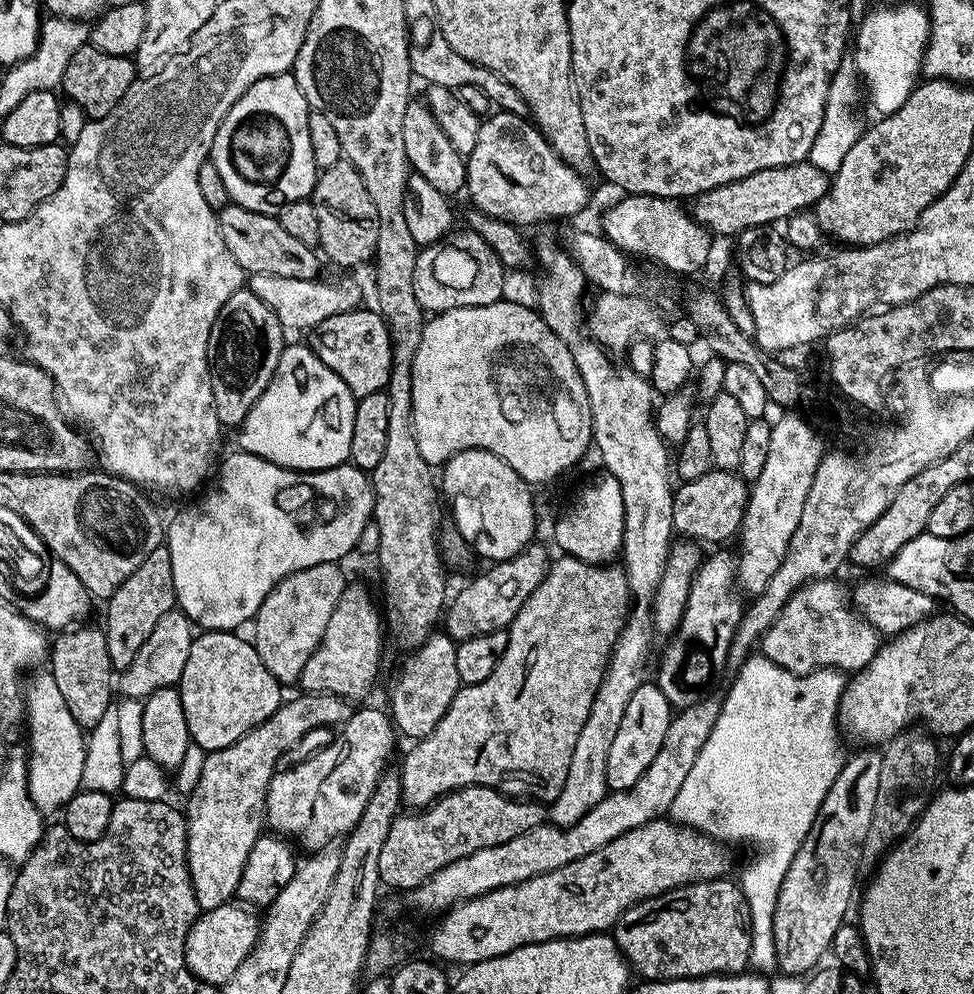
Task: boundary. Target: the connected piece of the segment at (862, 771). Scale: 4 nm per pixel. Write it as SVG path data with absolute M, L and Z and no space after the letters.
M868 746L859 750L845 761L826 798L822 798L814 826L810 834L806 834L798 854L794 854L794 862L790 862L790 870L786 870L786 878L782 878L782 886L778 890L778 906L774 906L776 967L781 973L790 976L803 977L823 961L820 959L824 952L826 956L831 949L838 926L845 923L847 916L844 915L848 912L848 903L856 888L856 871L862 868L862 845L870 830L870 818L874 818L874 802L878 795L883 758L881 749Z

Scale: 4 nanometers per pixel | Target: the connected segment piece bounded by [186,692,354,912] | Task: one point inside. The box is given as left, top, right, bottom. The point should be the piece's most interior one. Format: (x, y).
(226, 810)

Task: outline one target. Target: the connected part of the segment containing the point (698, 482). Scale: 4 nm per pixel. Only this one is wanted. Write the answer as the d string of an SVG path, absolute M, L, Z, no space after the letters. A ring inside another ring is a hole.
M713 470L702 474L702 478L685 480L675 489L672 497L672 527L679 535L680 532L684 535L681 537L705 545L728 540L731 536L733 539L744 520L749 491L745 480L732 470Z

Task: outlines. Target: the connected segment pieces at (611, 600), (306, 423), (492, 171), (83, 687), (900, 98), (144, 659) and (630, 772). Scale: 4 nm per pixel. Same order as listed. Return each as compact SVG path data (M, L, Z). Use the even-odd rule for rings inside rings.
M560 554L549 563L548 573L542 578L542 582L526 598L522 610L514 618L514 622L508 629L508 641L506 650L494 666L490 678L486 678L477 684L465 684L461 687L460 693L450 702L450 710L434 726L434 730L428 735L415 741L411 745L412 749L404 756L404 765L398 768L400 781L402 782L402 794L404 804L412 810L423 810L435 800L445 796L447 792L455 792L458 788L472 788L476 784L481 784L484 788L493 788L503 792L505 796L513 798L531 798L537 802L551 802L562 794L562 786L566 786L566 774L570 770L570 754L574 754L574 745L578 743L578 734L582 734L582 726L586 726L586 718L590 714L590 706L594 702L594 694L602 682L604 672L608 669L608 659L612 656L612 647L620 636L620 631L624 628L625 619L630 611L630 597L628 595L628 576L620 566L601 566L598 564L587 564L578 558L567 554Z
M289 343L285 347L284 353L278 358L278 366L274 370L274 378L270 378L266 390L262 390L258 402L254 402L254 406L250 406L250 414L246 414L246 418L238 426L238 433L240 432L239 451L249 452L258 458L266 458L283 468L292 468L295 472L320 472L323 468L337 468L350 457L350 434L354 434L356 401L357 397L353 396L350 389L346 386L346 382L342 382L342 378L338 378L338 374L334 370L330 370L330 366L326 366L326 362L322 362L322 358L318 358L318 354L314 354L312 347L307 343Z
M499 110L487 119L478 130L474 150L466 157L466 193L475 211L525 226L539 220L556 220L559 216L576 216L587 206L588 184L584 181L587 179L562 162L531 119Z
M73 626L61 631L57 640L53 639L50 644L50 660L52 664L50 671L54 674L54 682L58 682L58 690L62 693L63 700L70 710L70 715L74 717L74 722L85 730L91 730L98 726L102 714L106 714L108 707L114 704L114 669L110 662L110 650L106 650L106 638L104 637L103 627L84 628L88 626Z
M916 4L876 8L865 14L858 28L859 24L854 32L854 55L856 71L866 89L867 103L869 100L880 114L898 110L922 76L924 51L928 45L927 11Z
M175 608L162 616L145 645L138 650L138 656L126 669L123 669L116 680L116 688L125 699L147 699L159 689L173 687L180 681L185 669L187 655L194 639L194 625L184 612Z
M645 682L634 690L634 698L630 698L626 706L622 726L618 726L618 735L610 745L606 758L606 782L611 791L626 790L634 786L642 774L646 774L646 766L650 766L650 762L654 762L654 754L662 750L662 738L666 738L673 715L672 703L655 682Z

